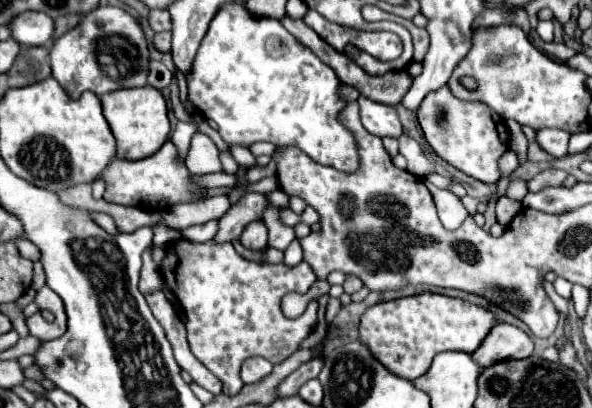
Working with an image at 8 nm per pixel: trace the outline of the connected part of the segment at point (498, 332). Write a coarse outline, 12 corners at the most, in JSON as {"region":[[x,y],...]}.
{"region":[[496,324],[472,354],[482,368],[534,354],[534,342],[512,324]]}

